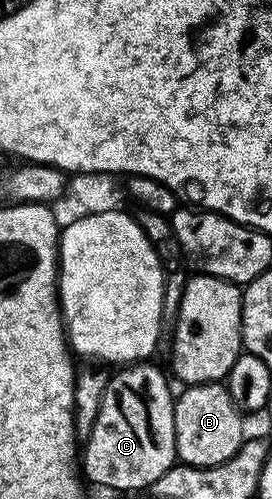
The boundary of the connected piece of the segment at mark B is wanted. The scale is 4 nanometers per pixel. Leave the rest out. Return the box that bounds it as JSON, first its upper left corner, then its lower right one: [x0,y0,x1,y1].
[174,383,244,467]

